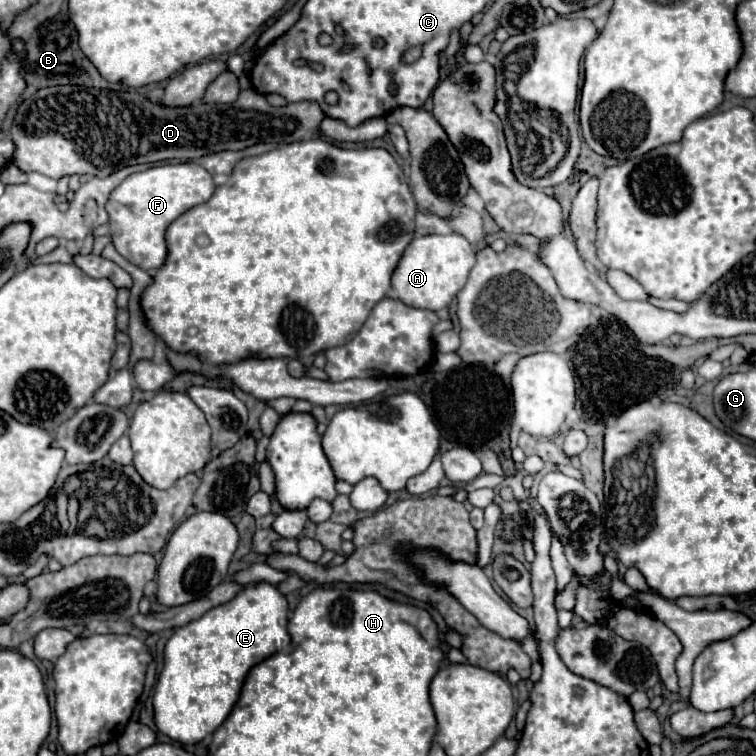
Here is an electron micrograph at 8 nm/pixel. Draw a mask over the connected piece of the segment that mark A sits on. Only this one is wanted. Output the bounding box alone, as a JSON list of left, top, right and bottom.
[393,234,475,310]

